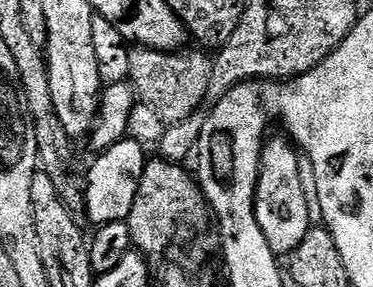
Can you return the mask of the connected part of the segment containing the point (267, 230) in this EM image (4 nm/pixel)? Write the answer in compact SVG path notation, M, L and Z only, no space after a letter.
M285 137L274 138L262 147L262 165L254 183L254 225L262 234L267 251L288 256L308 236L312 228L308 203L304 200L304 184L300 184L299 151Z

